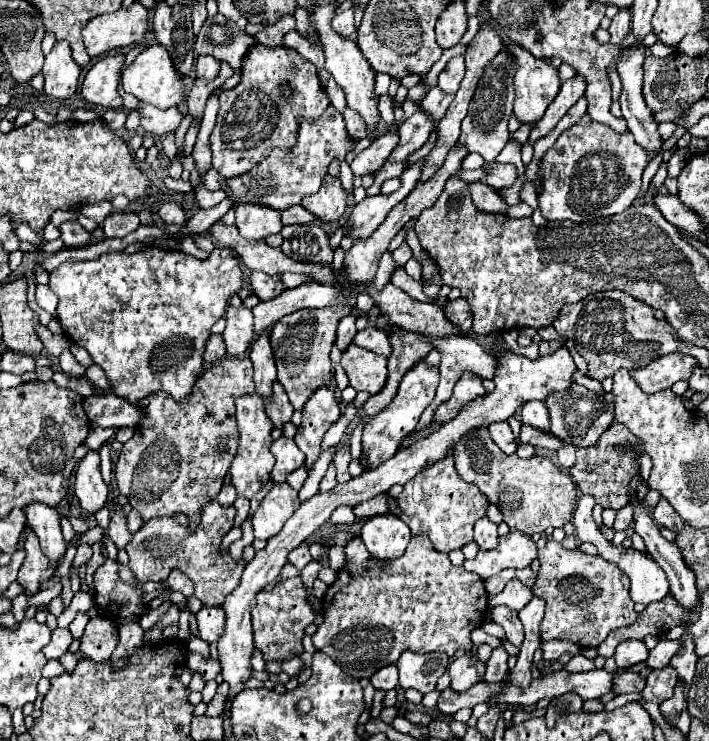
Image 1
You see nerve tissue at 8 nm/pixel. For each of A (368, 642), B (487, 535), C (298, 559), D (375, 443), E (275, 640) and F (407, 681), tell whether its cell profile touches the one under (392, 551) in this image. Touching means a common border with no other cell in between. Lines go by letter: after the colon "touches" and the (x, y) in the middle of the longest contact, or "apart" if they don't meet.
A: touches (395, 557)
B: apart
C: apart
D: apart
E: apart
F: apart

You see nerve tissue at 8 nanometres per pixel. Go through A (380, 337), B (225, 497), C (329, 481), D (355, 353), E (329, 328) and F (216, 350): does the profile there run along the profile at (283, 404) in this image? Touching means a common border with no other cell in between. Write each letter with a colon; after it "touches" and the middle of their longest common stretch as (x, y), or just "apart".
A: apart
B: apart
C: apart
D: apart
E: touches (286, 393)
F: apart

